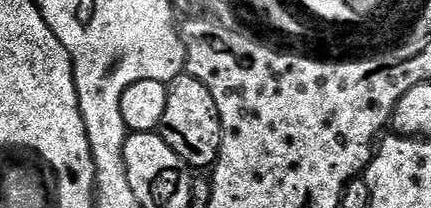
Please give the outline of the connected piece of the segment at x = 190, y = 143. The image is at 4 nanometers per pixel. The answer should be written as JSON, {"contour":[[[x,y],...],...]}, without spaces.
{"contour":[[[186,72],[171,81],[167,88],[165,116],[161,116],[158,134],[165,144],[181,156],[181,160],[192,168],[210,167],[219,155],[221,144],[221,120],[217,116],[217,104],[213,104],[213,95],[201,80]]]}

